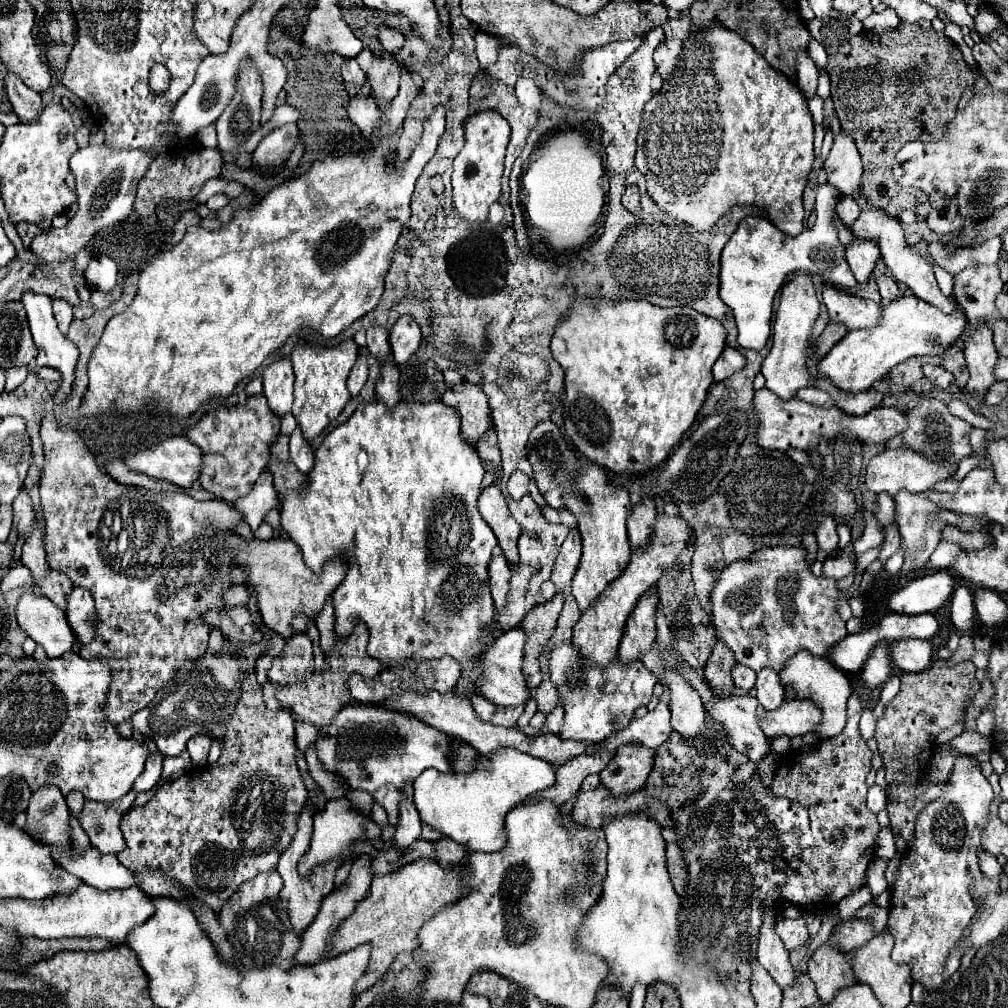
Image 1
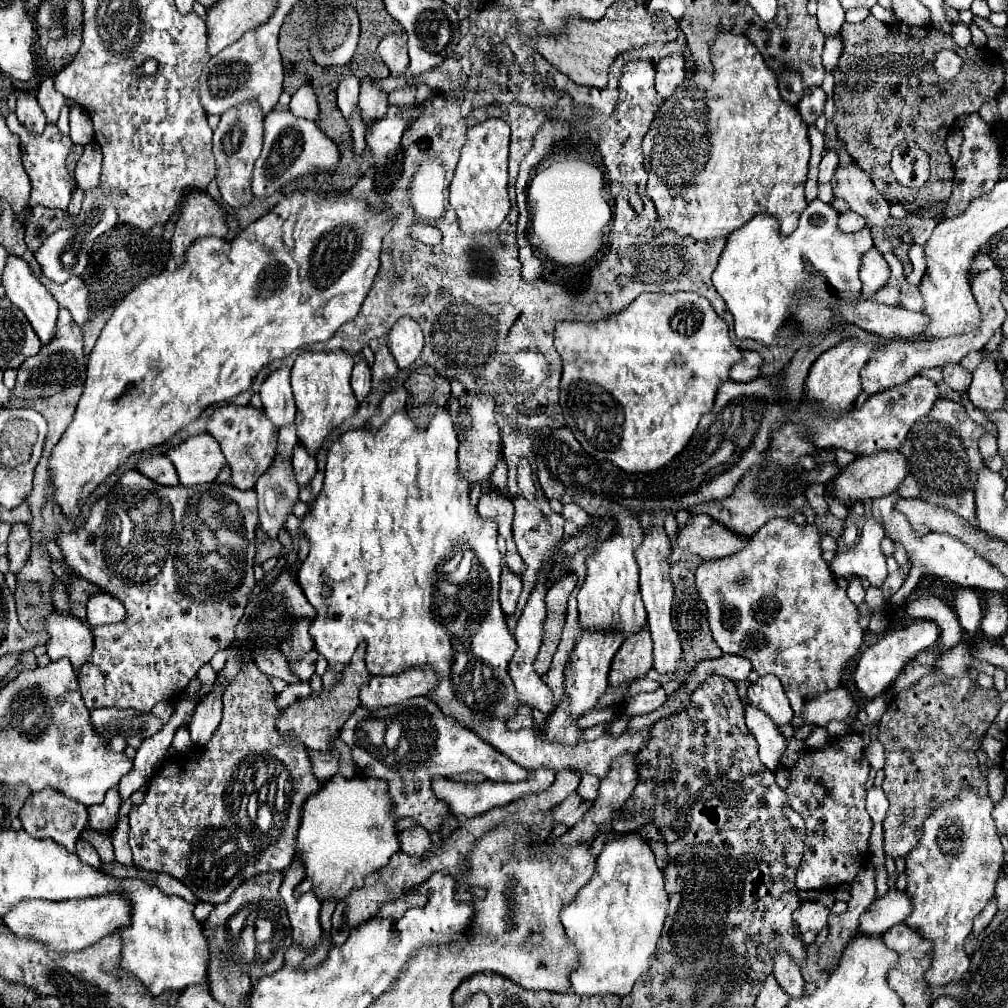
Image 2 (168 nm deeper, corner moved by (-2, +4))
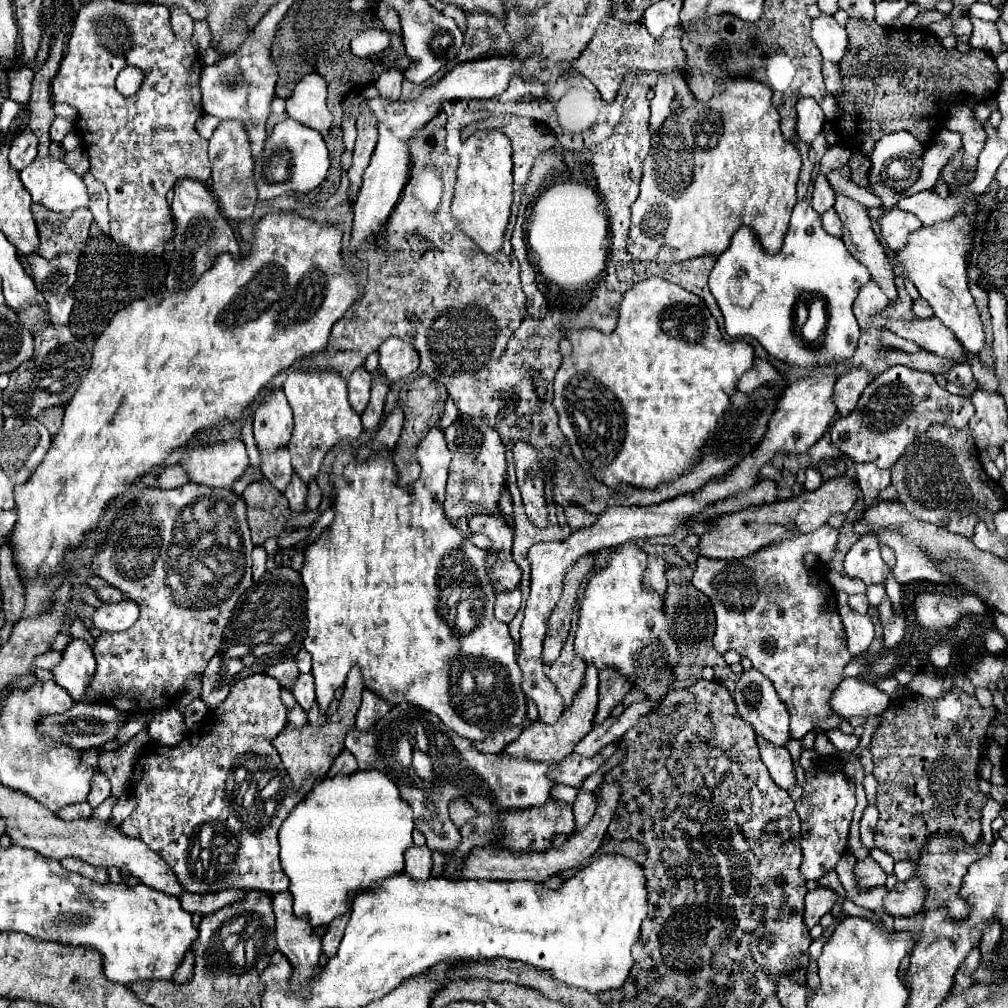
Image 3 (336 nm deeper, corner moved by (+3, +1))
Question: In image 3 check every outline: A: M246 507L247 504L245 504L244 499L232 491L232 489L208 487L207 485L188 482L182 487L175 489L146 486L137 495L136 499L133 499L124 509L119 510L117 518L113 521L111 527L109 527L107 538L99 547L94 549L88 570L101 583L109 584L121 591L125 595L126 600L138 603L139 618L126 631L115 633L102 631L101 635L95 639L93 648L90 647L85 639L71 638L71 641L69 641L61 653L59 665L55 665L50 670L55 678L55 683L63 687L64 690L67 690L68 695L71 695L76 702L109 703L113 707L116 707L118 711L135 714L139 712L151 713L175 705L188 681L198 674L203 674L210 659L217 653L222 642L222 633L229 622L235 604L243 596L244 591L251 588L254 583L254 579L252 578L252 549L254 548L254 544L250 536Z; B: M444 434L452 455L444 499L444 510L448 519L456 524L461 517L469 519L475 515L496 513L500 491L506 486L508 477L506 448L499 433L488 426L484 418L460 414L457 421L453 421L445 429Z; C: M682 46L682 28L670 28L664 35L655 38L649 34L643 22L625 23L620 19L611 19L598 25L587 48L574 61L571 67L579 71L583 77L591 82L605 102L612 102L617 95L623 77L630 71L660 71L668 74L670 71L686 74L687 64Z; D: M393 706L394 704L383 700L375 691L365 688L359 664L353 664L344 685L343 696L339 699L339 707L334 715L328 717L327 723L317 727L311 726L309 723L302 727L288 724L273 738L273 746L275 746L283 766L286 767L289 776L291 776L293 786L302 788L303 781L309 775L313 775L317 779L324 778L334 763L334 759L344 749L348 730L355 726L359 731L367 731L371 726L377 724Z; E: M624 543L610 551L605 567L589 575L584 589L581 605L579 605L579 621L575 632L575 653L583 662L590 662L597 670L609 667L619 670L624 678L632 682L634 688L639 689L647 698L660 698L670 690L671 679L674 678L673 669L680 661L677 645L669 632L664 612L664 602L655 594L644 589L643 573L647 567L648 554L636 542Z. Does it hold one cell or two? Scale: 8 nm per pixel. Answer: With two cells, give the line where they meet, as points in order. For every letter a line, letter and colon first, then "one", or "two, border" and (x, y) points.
A: two, border (92, 648), (95, 669), (90, 683), (84, 690), (82, 701)
B: one
C: one
D: two, border (364, 687), (356, 710), (354, 725)
E: one

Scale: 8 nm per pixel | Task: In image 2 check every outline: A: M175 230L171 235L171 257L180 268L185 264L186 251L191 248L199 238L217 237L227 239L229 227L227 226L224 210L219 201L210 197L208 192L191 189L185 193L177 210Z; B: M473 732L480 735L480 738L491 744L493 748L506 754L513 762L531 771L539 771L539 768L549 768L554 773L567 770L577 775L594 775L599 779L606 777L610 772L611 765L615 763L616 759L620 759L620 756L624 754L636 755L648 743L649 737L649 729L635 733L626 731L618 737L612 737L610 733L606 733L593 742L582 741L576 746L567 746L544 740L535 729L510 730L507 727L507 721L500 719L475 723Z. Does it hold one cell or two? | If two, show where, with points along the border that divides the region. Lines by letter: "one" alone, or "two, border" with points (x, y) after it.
A: one
B: one

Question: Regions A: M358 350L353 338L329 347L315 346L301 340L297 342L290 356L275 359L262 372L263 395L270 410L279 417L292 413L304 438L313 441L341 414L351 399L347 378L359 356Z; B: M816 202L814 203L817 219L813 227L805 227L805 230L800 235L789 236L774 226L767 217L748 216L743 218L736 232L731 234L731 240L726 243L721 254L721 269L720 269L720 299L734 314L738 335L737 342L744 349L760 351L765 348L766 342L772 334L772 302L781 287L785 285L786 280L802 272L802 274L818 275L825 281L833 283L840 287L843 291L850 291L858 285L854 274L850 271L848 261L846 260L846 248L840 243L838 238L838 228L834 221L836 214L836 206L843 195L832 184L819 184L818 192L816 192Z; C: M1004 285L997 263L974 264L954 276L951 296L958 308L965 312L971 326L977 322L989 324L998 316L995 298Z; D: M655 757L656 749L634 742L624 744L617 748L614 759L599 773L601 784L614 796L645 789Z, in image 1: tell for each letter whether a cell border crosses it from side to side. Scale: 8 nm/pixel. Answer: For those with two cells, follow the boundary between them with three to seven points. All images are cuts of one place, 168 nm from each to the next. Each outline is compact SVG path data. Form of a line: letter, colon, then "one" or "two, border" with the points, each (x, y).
A: two, border (291, 355), (290, 359), (294, 374), (291, 412)
B: one
C: one
D: one

